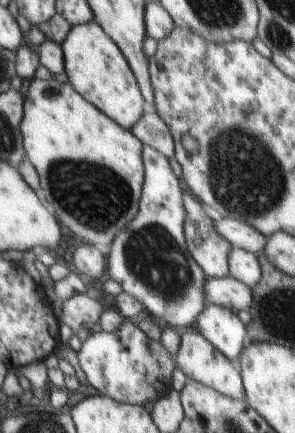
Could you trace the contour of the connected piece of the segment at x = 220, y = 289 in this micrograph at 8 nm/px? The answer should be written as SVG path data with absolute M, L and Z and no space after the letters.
M210 278L205 284L207 303L226 306L228 309L250 309L254 304L253 290L237 278Z

